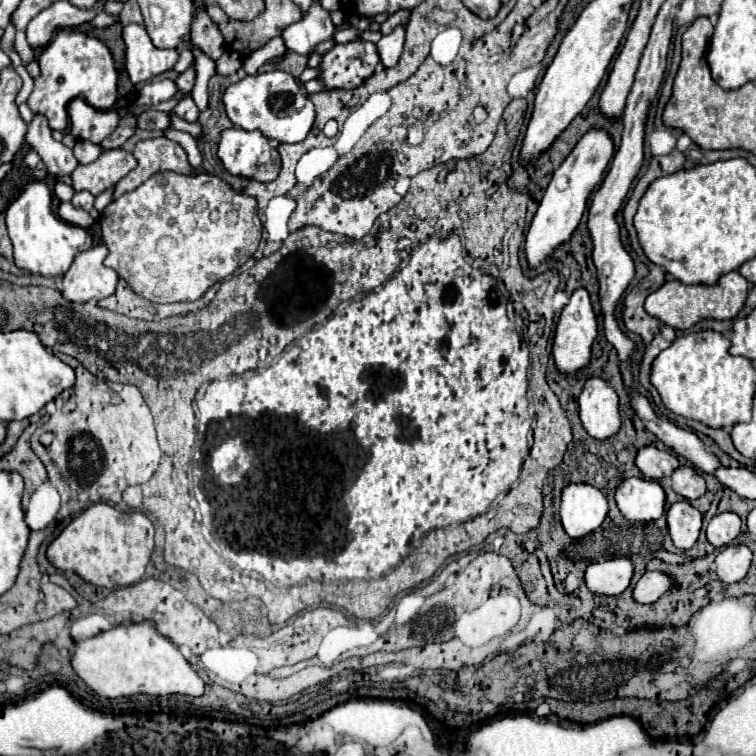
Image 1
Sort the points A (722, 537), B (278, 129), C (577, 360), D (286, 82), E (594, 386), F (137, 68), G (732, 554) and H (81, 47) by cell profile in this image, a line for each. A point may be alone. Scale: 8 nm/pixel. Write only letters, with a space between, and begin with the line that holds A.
A
B D
C
E
F
G
H

